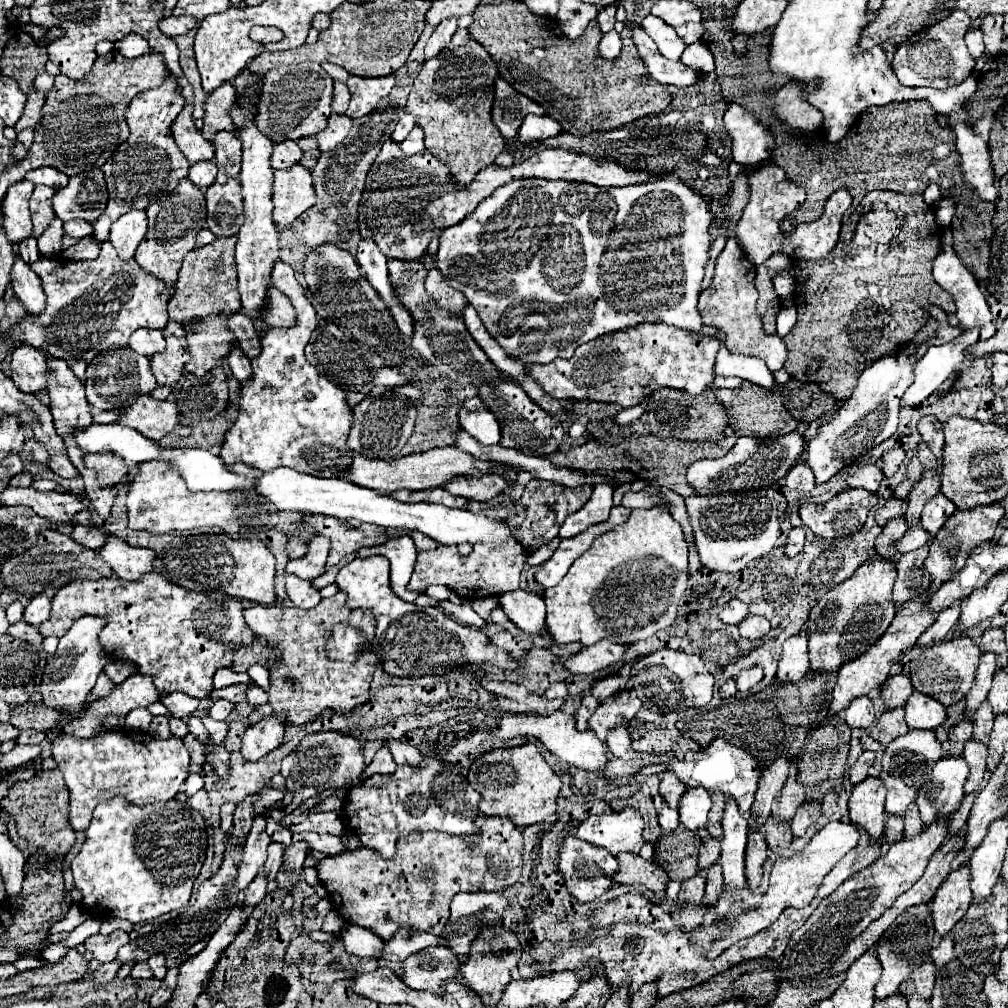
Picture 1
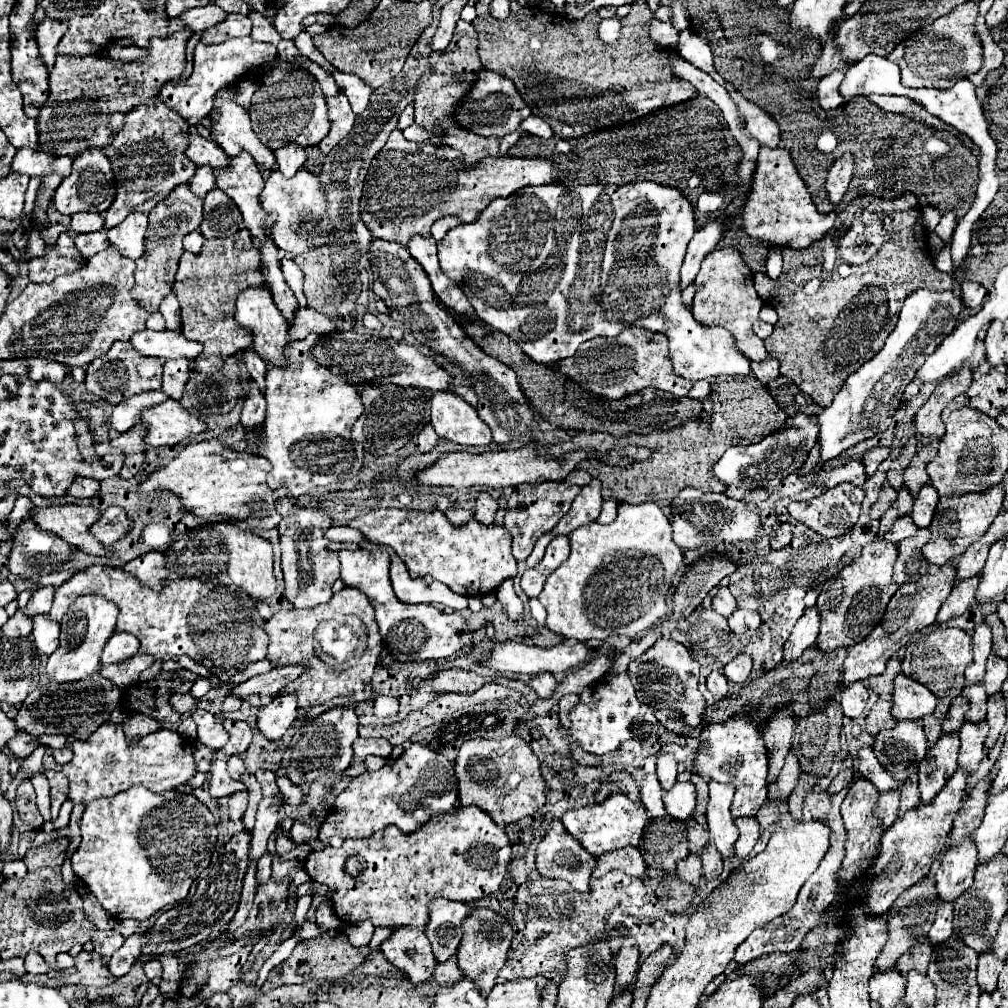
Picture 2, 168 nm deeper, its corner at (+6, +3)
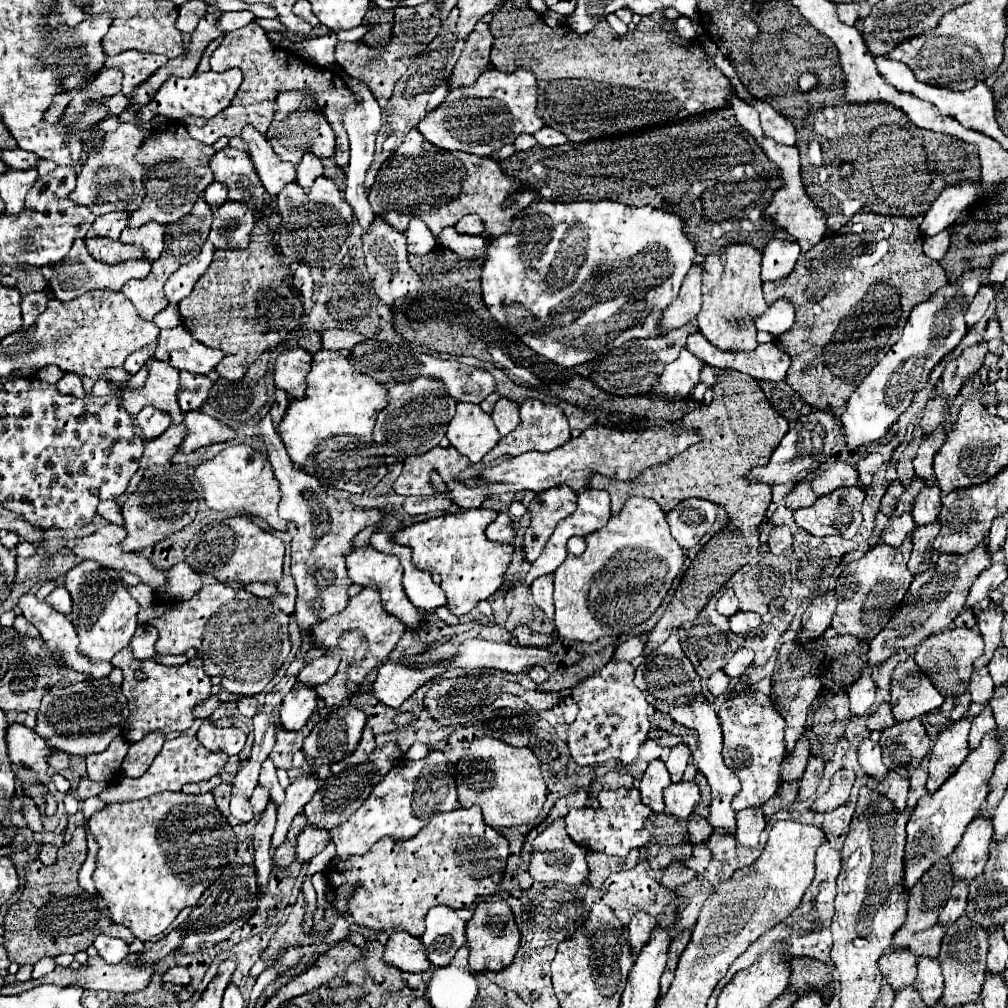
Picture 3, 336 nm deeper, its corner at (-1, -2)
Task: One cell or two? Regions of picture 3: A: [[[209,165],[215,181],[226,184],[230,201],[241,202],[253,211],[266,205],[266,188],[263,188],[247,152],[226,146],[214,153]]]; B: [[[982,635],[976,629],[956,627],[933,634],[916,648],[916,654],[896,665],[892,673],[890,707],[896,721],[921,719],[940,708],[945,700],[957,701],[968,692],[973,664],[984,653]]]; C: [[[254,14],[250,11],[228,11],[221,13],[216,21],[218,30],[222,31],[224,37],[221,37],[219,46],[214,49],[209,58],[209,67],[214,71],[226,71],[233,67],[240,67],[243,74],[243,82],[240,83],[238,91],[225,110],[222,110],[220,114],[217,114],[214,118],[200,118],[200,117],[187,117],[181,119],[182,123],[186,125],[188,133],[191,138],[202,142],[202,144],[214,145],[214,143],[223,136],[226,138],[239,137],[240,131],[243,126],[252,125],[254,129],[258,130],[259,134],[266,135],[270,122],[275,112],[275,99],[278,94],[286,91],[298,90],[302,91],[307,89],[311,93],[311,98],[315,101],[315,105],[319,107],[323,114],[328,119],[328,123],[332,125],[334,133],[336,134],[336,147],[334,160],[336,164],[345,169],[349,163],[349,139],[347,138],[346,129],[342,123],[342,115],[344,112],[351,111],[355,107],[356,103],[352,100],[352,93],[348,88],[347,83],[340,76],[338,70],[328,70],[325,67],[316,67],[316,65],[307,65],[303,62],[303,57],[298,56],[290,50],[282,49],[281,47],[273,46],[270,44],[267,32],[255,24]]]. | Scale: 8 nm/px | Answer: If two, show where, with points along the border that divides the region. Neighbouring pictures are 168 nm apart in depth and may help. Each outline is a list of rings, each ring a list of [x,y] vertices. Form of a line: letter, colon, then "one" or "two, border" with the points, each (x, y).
A: one
B: two, border (913, 656), (916, 665), (945, 699)
C: two, border (253, 22), (229, 31), (224, 35)

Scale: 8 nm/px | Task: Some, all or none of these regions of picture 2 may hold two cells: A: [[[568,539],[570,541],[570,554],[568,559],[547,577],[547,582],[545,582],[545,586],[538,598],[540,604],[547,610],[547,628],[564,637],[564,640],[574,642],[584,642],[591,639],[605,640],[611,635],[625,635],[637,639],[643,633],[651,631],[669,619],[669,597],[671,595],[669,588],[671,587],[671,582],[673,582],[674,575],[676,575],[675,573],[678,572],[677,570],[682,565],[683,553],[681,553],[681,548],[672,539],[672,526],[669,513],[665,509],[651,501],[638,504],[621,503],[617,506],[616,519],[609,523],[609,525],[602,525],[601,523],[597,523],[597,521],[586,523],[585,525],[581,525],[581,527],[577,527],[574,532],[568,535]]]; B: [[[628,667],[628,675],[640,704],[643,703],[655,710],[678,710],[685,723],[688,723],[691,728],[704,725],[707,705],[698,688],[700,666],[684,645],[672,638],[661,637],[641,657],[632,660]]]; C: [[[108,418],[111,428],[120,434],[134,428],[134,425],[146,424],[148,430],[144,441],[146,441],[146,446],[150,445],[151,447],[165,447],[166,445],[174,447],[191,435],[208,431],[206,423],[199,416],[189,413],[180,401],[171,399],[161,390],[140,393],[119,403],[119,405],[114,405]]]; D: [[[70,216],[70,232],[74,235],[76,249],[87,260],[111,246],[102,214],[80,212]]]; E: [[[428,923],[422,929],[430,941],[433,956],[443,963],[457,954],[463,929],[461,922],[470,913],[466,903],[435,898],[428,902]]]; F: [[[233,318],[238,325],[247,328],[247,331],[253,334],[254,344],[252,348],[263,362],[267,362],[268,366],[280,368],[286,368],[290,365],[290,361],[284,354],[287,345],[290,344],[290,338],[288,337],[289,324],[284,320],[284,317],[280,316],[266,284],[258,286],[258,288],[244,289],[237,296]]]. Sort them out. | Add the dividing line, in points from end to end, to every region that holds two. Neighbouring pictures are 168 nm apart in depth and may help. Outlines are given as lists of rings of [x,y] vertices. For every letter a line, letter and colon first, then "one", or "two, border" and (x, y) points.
A: one
B: one
C: two, border (170, 398), (148, 408), (141, 415), (140, 423)
D: two, border (104, 230), (94, 230), (74, 235)
E: one
F: one

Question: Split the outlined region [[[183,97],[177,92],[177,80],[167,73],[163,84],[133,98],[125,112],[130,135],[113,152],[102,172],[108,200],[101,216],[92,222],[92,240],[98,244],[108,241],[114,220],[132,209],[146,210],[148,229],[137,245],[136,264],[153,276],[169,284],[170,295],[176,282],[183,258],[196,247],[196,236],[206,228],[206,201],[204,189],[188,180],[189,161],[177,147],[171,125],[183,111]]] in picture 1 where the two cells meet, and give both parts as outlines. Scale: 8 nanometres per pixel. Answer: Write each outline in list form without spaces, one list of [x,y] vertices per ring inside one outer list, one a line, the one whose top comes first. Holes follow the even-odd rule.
[[[170,73],[165,75],[161,86],[143,92],[129,104],[125,112],[125,120],[130,128],[129,138],[102,166],[108,200],[101,216],[92,222],[92,240],[98,244],[108,241],[114,220],[132,209],[146,210],[158,197],[174,193],[180,180],[188,177],[189,161],[177,147],[170,131],[183,106],[183,97],[177,92],[177,80]]]
[[[182,178],[174,193],[162,195],[155,199],[146,209],[148,229],[137,245],[134,259],[136,264],[153,276],[158,276],[169,284],[170,295],[176,290],[176,282],[183,258],[196,247],[196,236],[201,229],[206,228],[206,201],[204,189],[198,188]]]

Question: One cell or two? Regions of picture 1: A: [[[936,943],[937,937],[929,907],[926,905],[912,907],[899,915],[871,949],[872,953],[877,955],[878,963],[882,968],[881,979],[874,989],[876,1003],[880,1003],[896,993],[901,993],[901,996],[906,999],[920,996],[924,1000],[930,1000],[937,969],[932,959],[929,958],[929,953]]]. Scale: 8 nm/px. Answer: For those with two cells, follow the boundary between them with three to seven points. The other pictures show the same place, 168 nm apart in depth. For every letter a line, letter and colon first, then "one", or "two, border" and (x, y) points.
A: two, border (928, 958), (919, 964), (899, 985), (897, 988), (898, 992)

